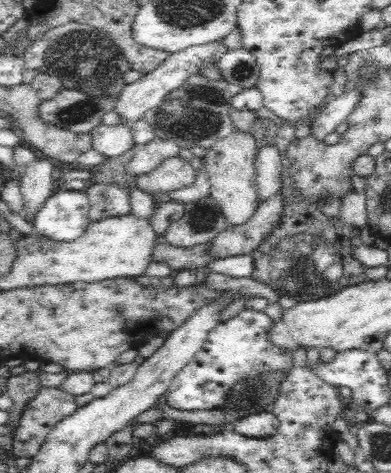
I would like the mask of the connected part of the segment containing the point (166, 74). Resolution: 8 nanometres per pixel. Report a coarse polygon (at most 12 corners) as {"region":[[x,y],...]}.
{"region":[[219,42],[176,52],[128,84],[113,110],[130,125],[189,75],[226,53]]}

